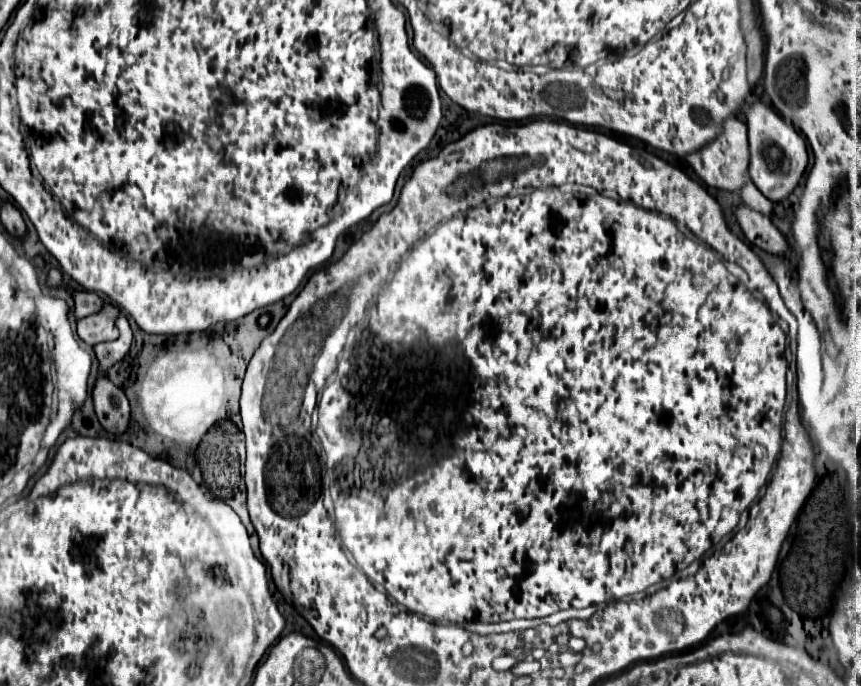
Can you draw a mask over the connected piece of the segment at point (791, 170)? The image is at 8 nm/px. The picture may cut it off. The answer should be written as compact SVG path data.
M762 101L746 105L744 115L746 115L746 125L748 125L750 179L762 191L762 195L766 195L770 201L782 201L798 185L808 165L806 141L794 127L790 127L790 123L782 115L778 115L770 105Z

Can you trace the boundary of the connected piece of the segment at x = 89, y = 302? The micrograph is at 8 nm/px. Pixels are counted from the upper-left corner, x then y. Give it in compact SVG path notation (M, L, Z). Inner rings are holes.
M76 291L74 293L74 303L76 303L74 311L76 311L78 319L102 311L102 305L104 305L102 297L98 297L96 293L90 293L90 291Z

